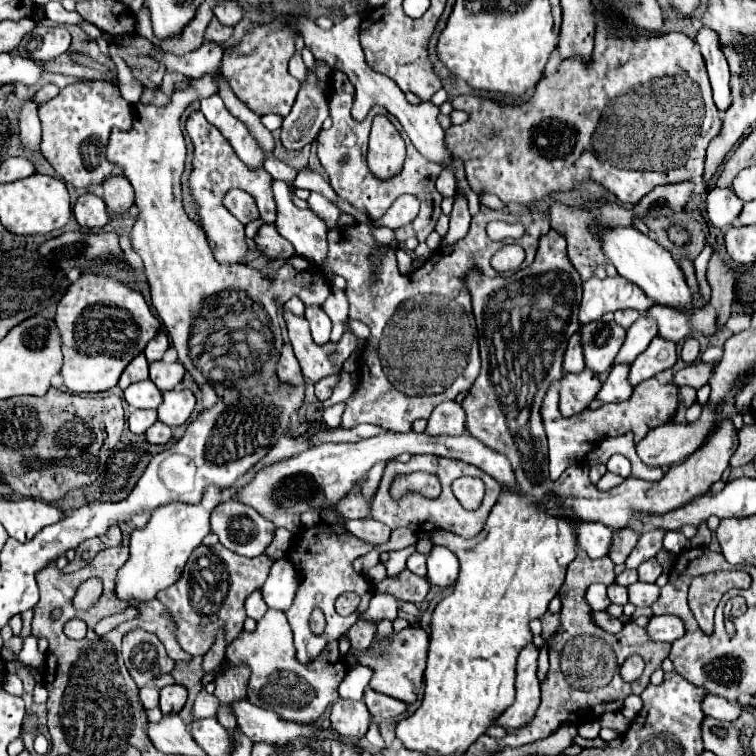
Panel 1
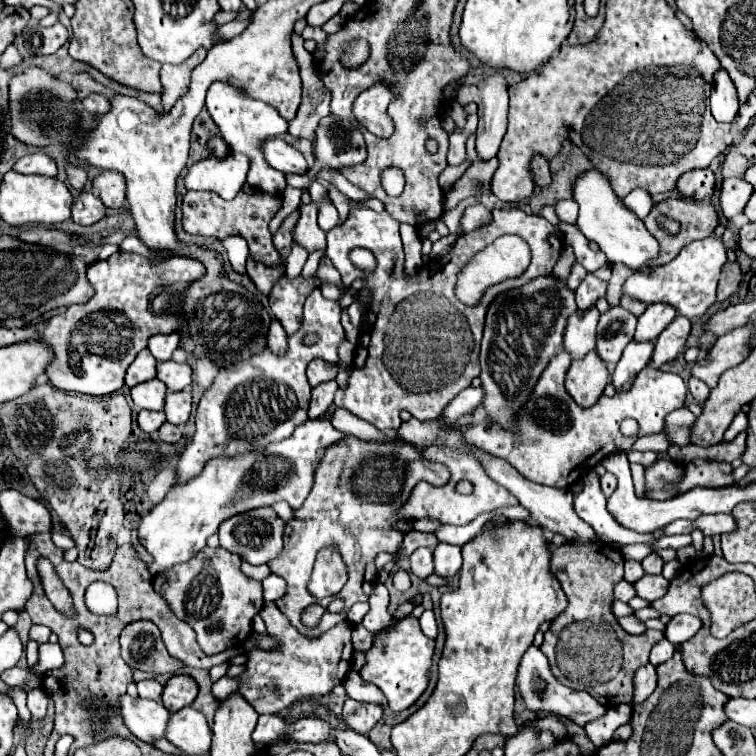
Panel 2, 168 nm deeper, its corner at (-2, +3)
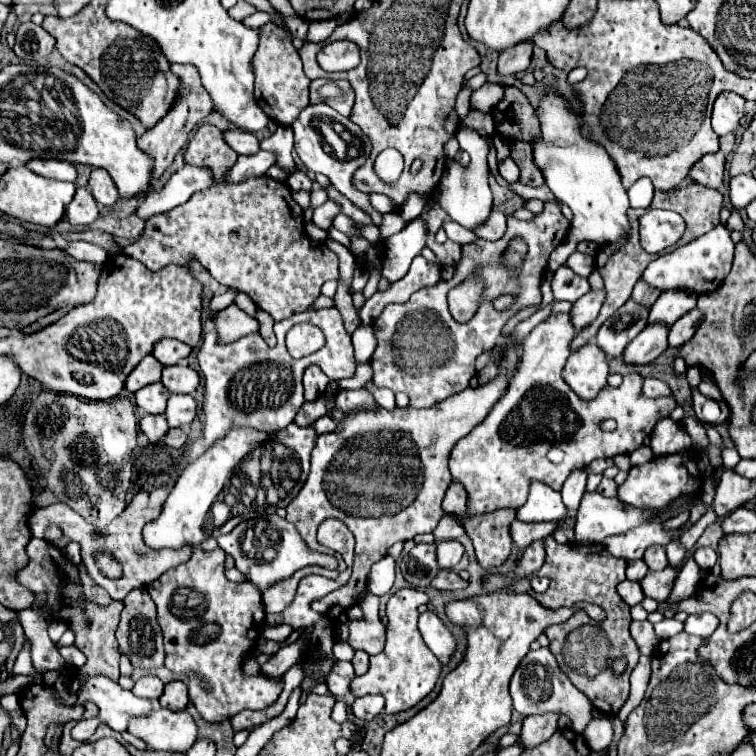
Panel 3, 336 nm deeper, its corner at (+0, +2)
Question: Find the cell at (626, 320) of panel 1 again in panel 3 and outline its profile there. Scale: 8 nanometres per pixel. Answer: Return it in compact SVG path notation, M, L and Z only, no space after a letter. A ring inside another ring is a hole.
M637 281L637 285L635 285L635 289L633 289L633 299L635 301L639 301L639 303L645 303L645 305L653 305L655 301L657 301L657 297L661 295L661 291L659 289L655 289L655 287L651 287L651 285L647 285L645 281Z

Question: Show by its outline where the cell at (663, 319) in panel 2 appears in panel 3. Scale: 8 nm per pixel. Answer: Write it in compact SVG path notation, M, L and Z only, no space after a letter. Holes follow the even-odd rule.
M669 289L663 291L661 297L655 301L649 313L649 323L665 321L665 325L673 325L679 317L695 309L697 293L687 293L685 289Z

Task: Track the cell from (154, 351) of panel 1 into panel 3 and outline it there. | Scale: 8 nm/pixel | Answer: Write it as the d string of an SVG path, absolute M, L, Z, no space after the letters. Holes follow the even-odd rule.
M165 339L165 341L159 341L155 347L153 347L153 357L161 363L161 365L175 365L179 359L183 357L189 357L191 353L191 347L181 343L181 341L173 341L173 339Z

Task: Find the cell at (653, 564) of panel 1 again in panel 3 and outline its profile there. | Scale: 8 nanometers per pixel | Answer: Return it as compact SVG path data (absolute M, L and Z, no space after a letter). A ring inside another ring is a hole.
M661 545L649 547L649 549L645 551L643 561L647 563L647 567L649 567L651 571L661 571L661 569L665 569L665 567L669 565L667 555L665 555L665 547L661 547Z

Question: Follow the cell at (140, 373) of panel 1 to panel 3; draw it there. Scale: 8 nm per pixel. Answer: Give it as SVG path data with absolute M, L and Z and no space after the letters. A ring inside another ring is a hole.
M149 355L149 357L145 357L145 359L135 367L135 371L127 377L125 387L135 393L135 391L139 391L141 387L145 387L145 385L149 385L149 383L157 383L157 381L161 379L161 369L163 369L163 365L161 365L153 355Z

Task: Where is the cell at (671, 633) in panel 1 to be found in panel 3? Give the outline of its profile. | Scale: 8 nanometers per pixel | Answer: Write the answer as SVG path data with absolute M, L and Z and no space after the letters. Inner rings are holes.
M697 613L689 615L685 621L685 633L689 635L699 635L699 637L709 637L719 625L719 619L713 613Z

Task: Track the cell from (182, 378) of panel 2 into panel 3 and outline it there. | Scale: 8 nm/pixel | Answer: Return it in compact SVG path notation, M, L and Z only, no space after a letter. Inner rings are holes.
M163 367L161 383L169 389L169 393L193 393L199 387L199 373L191 367Z

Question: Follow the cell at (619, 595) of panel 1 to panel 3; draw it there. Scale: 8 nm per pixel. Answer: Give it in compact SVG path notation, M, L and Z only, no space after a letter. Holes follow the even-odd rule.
M625 579L623 583L619 583L619 585L617 585L617 591L619 591L619 595L623 597L623 601L625 601L629 607L641 603L643 597L645 597L641 585L639 585L637 581L629 581L629 579Z

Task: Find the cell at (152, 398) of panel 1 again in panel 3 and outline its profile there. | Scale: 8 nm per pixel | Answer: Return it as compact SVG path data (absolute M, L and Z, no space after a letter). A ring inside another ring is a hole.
M151 383L143 389L139 389L135 393L135 399L137 399L137 407L143 411L143 413L163 413L165 411L165 403L169 399L169 391L165 389L163 383Z

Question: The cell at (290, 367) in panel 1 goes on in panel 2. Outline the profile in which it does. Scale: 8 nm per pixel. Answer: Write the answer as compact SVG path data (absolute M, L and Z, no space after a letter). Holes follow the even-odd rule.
M273 320L269 334L267 334L267 346L273 354L285 354L287 352L287 332L283 330L283 326Z

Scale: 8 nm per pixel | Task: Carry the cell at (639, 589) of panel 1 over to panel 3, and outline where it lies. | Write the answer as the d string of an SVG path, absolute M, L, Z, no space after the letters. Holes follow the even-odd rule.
M665 567L665 571L649 571L645 579L641 579L643 593L657 601L665 601L665 597L669 595L669 589L673 587L675 577L677 577L677 571L673 567Z

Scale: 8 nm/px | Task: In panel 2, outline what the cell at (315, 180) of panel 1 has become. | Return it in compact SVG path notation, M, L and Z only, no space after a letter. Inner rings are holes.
M281 138L267 140L263 144L263 152L267 156L267 162L279 170L279 172L295 172L295 174L307 174L309 166L301 152L297 152L291 144L287 144Z

